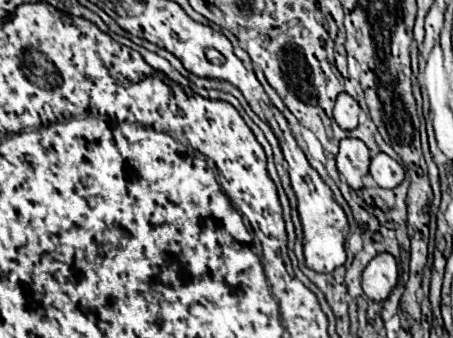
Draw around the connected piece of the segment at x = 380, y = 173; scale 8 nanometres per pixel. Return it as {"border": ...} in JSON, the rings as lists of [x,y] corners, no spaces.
{"border":[[[380,152],[372,158],[370,176],[376,180],[380,188],[396,188],[404,180],[404,168],[388,154]]]}

